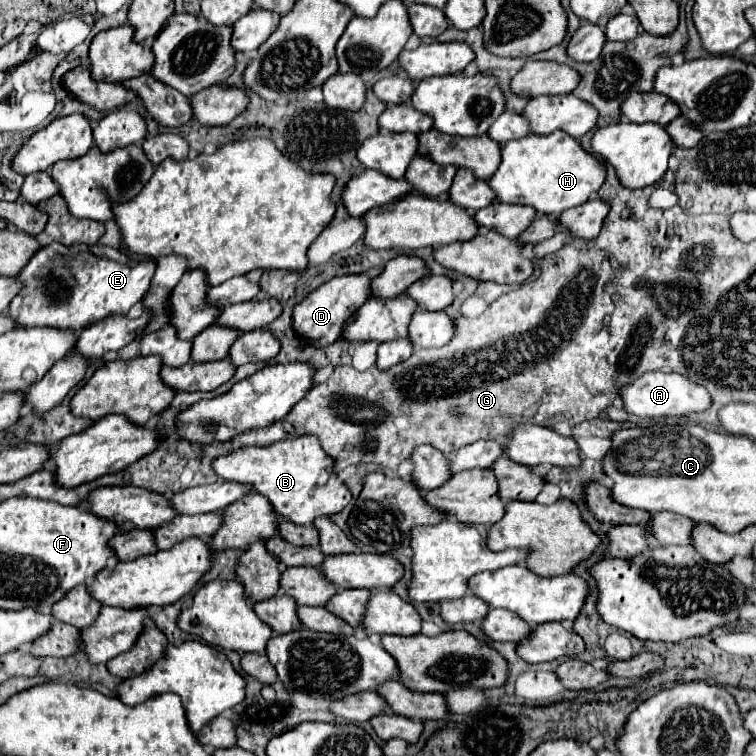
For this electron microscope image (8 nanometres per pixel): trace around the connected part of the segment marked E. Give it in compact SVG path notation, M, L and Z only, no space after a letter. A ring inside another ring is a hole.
M51 242L37 250L29 264L21 270L17 280L23 284L21 292L9 304L9 316L21 328L49 326L55 330L81 330L111 314L127 314L149 290L149 282L155 272L155 262L137 260L125 252L105 246L103 254L115 254L113 258L95 256L85 248L65 248L59 242ZM87 252L87 264L73 274L71 260Z

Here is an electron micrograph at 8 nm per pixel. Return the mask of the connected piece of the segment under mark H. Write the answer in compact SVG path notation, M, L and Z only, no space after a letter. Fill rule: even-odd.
M557 130L549 136L535 136L529 134L519 140L509 140L507 144L501 146L501 166L499 170L491 176L487 182L491 190L495 192L495 202L505 202L505 204L521 204L521 206L533 206L539 212L545 214L561 214L569 208L575 208L583 202L587 202L603 184L605 180L605 166L589 152L585 152L579 144L579 140L571 138L569 134Z

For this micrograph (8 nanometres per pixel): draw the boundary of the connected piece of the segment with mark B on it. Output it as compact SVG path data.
M311 434L269 446L245 446L213 460L219 478L253 484L253 490L263 494L279 516L295 524L311 524L319 516L337 514L351 502L351 490L339 480L333 466L333 458L321 450L321 444Z

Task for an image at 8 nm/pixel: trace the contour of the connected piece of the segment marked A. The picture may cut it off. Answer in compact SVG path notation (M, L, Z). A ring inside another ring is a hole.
M647 372L621 390L625 410L641 418L661 416L689 416L693 412L705 412L711 406L711 394L705 386L697 386L689 378L675 372Z

